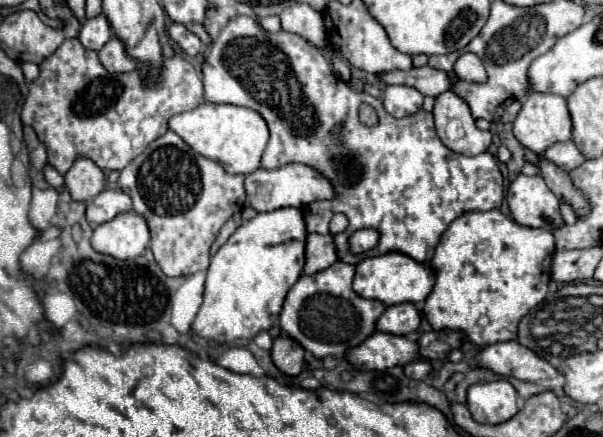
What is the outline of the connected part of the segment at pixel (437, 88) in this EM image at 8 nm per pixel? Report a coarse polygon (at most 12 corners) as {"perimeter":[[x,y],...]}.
{"perimeter":[[431,66],[381,72],[385,84],[405,84],[423,96],[451,90],[447,72]]}

